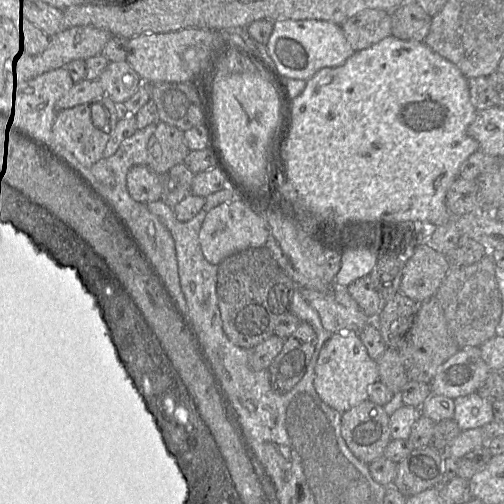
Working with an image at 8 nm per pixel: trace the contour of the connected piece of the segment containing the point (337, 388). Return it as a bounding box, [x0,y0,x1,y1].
[314,332,379,413]

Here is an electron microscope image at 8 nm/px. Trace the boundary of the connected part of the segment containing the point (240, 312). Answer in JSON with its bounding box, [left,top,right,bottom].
[217,245,296,349]

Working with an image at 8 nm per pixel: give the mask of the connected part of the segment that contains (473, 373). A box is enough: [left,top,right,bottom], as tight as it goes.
[430,347,490,399]

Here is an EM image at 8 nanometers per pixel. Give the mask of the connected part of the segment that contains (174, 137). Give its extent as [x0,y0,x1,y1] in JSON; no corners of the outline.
[146,121,188,175]

